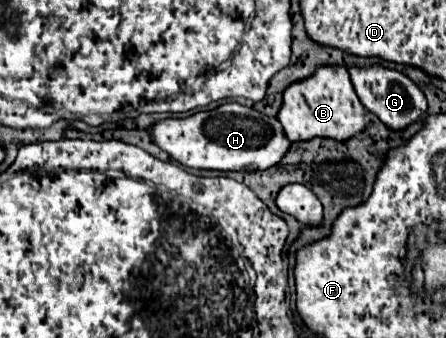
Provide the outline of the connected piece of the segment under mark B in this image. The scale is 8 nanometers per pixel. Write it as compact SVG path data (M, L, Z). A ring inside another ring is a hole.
M322 64L318 66L308 78L304 80L296 80L290 86L284 88L282 92L282 108L276 114L278 122L284 128L284 134L288 140L296 142L296 140L310 140L314 136L326 136L326 138L336 138L336 140L346 140L350 136L354 136L356 132L360 132L364 128L364 106L358 100L348 70L344 66L332 66L332 64Z

